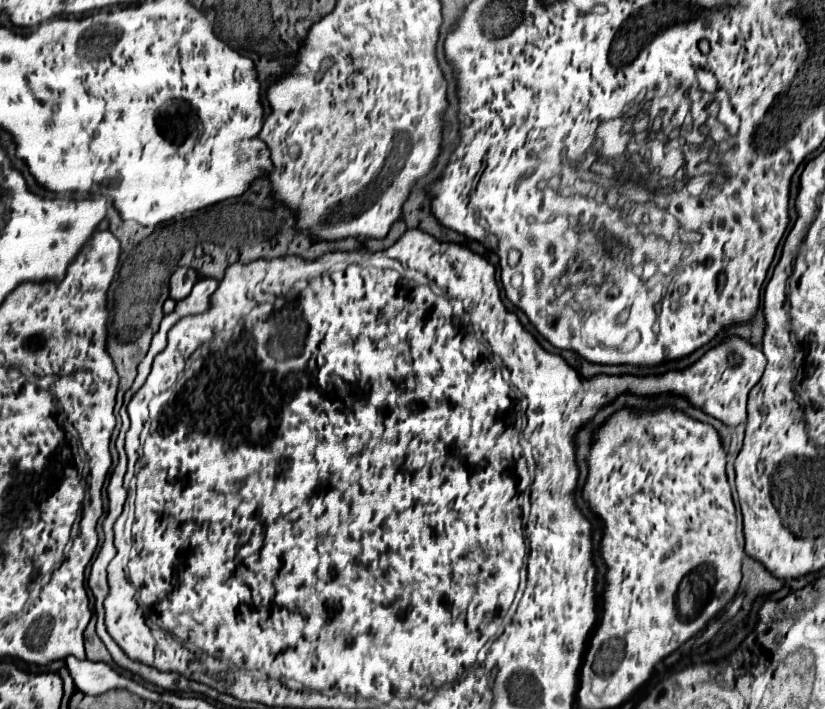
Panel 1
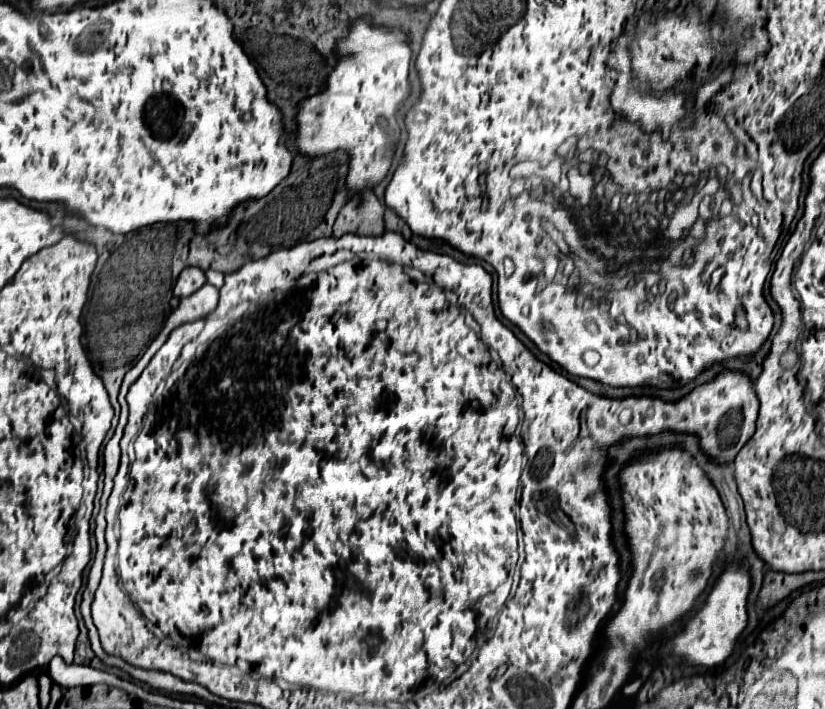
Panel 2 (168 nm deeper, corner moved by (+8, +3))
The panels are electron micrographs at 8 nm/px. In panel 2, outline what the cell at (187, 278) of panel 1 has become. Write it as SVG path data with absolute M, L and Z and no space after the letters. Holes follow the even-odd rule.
M186 267L178 279L176 279L176 285L174 285L174 295L176 297L188 297L192 295L196 289L200 289L200 285L206 283L206 277L204 277L204 271L202 269L196 269L196 267Z

